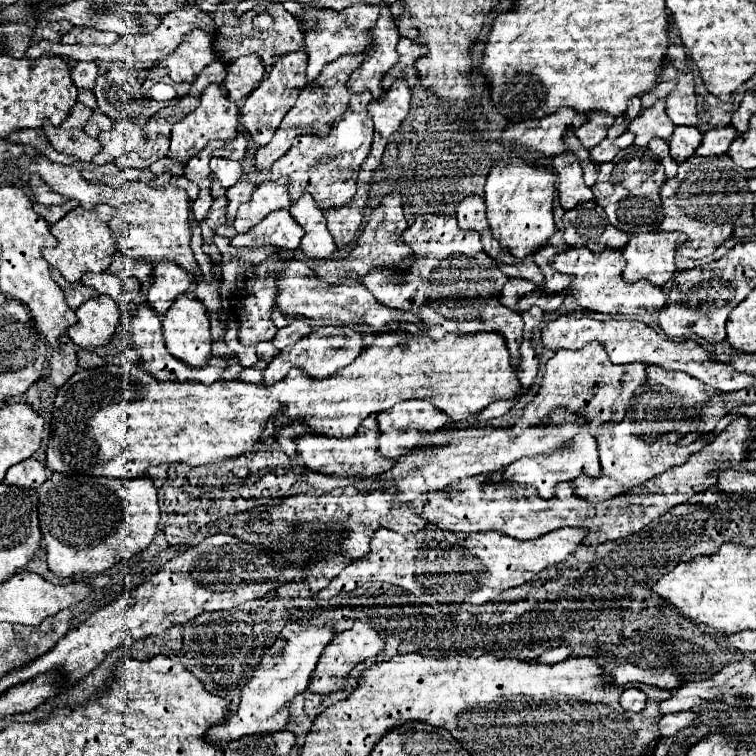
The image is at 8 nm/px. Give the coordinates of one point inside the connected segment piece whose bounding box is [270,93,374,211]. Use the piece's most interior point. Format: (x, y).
(333, 184)

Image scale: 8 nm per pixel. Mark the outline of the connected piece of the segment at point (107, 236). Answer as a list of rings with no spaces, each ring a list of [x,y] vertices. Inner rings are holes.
[[[98,205],[92,211],[86,211],[82,207],[72,209],[66,217],[62,217],[58,223],[52,225],[52,235],[58,239],[58,247],[44,249],[44,259],[62,273],[62,277],[68,283],[80,281],[80,277],[86,271],[102,273],[108,269],[108,265],[114,259],[116,251],[116,239],[110,231],[110,219],[112,219],[112,207]]]

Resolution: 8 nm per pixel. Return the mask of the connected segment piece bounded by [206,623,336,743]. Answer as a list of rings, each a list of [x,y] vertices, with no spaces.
[[[288,623],[278,639],[266,649],[260,667],[254,671],[254,677],[250,683],[242,689],[240,705],[234,717],[224,721],[222,725],[214,725],[210,733],[206,735],[206,741],[218,741],[218,743],[228,743],[238,737],[256,733],[256,731],[272,731],[272,729],[282,729],[288,719],[288,703],[306,687],[310,685],[312,673],[316,669],[316,663],[324,651],[324,647],[334,639],[336,631],[330,625],[324,627],[312,627],[312,625],[298,625],[298,623]]]

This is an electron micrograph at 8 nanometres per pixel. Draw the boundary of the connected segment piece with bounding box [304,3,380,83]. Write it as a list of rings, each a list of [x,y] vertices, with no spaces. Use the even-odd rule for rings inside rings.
[[[356,3],[344,11],[332,11],[332,9],[322,9],[318,11],[318,21],[320,27],[306,33],[306,53],[308,53],[308,83],[316,81],[318,73],[322,71],[324,65],[332,63],[334,59],[342,55],[354,55],[362,53],[370,43],[370,29],[376,25],[380,17],[380,11],[376,5],[366,5],[366,3]]]

